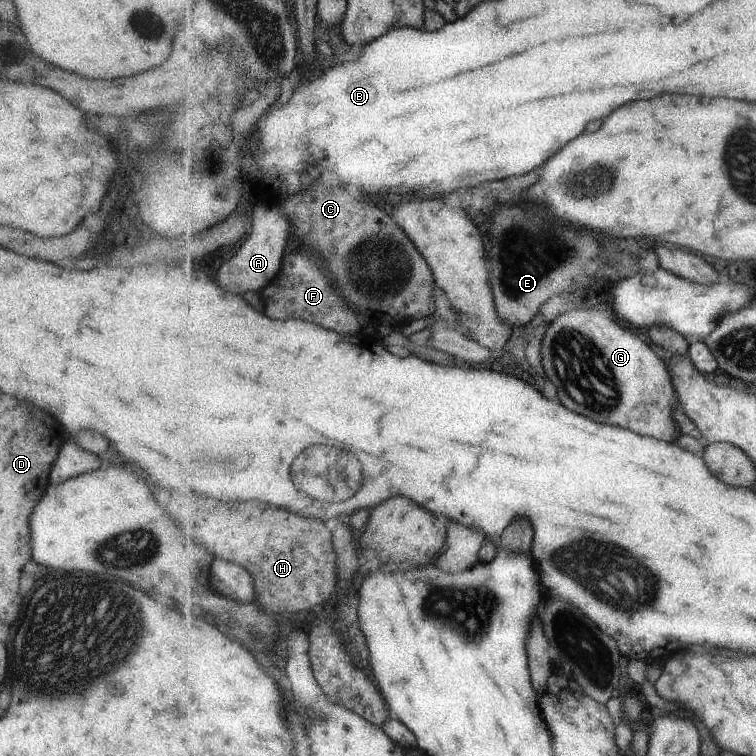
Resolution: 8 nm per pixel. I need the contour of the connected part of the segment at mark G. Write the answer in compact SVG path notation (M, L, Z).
M573 309L555 318L553 324L549 324L547 332L545 332L545 338L543 339L541 345L541 354L543 354L543 365L545 370L547 370L547 376L551 378L551 382L557 386L559 390L559 396L563 400L563 404L567 404L567 408L579 412L579 414L585 414L589 418L593 418L595 422L601 422L603 424L617 424L617 426L623 426L623 428L629 428L633 432L639 432L639 434L645 434L645 436L655 437L659 440L664 440L667 442L677 443L681 435L683 434L678 421L674 418L675 408L680 407L678 390L675 388L675 384L672 378L670 370L667 369L665 362L657 356L657 352L651 348L651 344L647 344L647 340L643 340L639 334L635 334L633 330L629 330L628 327L625 328L619 320L611 316L611 311L595 311L592 309L579 310Z

